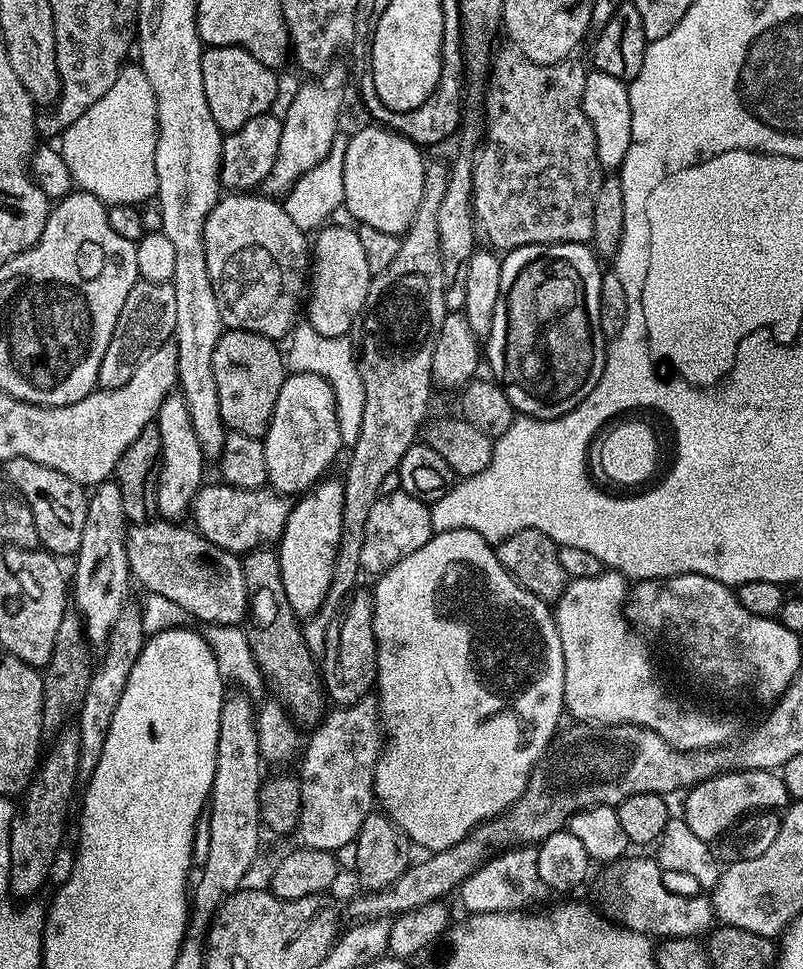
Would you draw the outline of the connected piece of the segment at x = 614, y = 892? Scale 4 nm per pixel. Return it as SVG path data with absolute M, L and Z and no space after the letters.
M636 856L633 860L627 860L619 865L621 868L613 876L604 880L604 904L620 919L617 921L623 927L649 938L660 936L669 940L700 938L712 931L714 913L707 895L683 896L680 892L671 892L664 885L665 873L655 859Z

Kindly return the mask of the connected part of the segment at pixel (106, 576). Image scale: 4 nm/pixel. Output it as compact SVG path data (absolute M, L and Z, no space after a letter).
M109 478L91 489L86 510L86 526L82 526L82 546L74 557L76 573L70 576L70 596L75 611L84 621L84 635L89 645L107 645L110 630L125 611L124 599L128 596L130 573L128 571L128 541L126 517L122 506L122 492Z

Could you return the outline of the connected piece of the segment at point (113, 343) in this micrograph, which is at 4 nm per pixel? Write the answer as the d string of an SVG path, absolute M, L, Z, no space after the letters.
M144 279L136 281L136 285L126 294L126 302L122 306L122 314L118 314L118 322L114 322L114 333L102 356L102 366L98 370L97 385L100 388L117 388L130 382L130 374L158 350L158 346L169 343L176 331L174 286L164 282L152 282Z

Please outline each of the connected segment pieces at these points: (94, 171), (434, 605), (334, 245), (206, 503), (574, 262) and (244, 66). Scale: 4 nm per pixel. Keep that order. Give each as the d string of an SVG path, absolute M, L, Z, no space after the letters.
M128 62L120 69L114 86L94 102L76 122L70 125L59 137L58 147L66 166L70 166L72 183L79 191L94 194L103 204L143 205L145 200L155 197L158 186L158 174L154 166L156 153L156 135L158 118L156 117L156 99L154 90L148 85L146 74L139 63Z
M455 528L454 530L446 530L445 532L437 532L431 536L426 542L426 546L418 546L418 550L414 550L414 554L406 554L406 558L402 558L396 564L390 565L385 572L379 573L376 588L371 589L372 594L372 621L374 622L374 638L376 639L376 687L378 693L378 707L380 710L380 722L382 732L386 739L383 741L380 757L376 763L374 770L374 782L372 790L375 799L382 807L383 815L386 815L397 824L400 829L408 835L409 841L413 845L416 844L420 848L425 848L425 853L441 852L462 842L470 833L479 828L488 820L494 820L504 812L511 808L514 802L518 802L518 798L522 798L522 794L528 785L530 774L534 770L536 763L540 761L541 756L548 750L548 745L552 743L557 735L558 729L561 727L560 715L565 715L564 706L564 659L562 658L562 638L558 638L558 626L553 609L549 607L545 601L538 599L534 594L530 594L530 590L526 590L522 585L513 578L506 570L506 566L502 566L502 562L498 562L496 550L493 545L488 543L486 538L482 538L482 534L478 534L474 530L466 530L465 528Z
M325 225L317 231L316 242L314 238L304 302L306 322L316 332L328 337L345 336L353 329L364 308L372 277L356 228L334 225Z
M215 483L201 485L192 503L190 516L194 518L193 525L201 536L220 549L239 556L280 538L292 513L293 501L287 495L267 487L246 490L232 484Z
M531 244L514 249L501 259L502 282L498 285L498 306L494 306L494 326L490 326L486 337L486 364L492 367L491 379L499 384L506 398L512 403L517 413L533 416L535 420L552 420L555 416L566 414L598 386L598 378L602 378L604 357L606 355L606 338L602 334L602 326L598 322L598 306L600 305L601 261L588 244Z
M205 47L202 58L202 90L206 90L206 103L221 133L227 134L246 126L250 118L271 113L274 102L277 73L267 68L254 54L242 47Z

